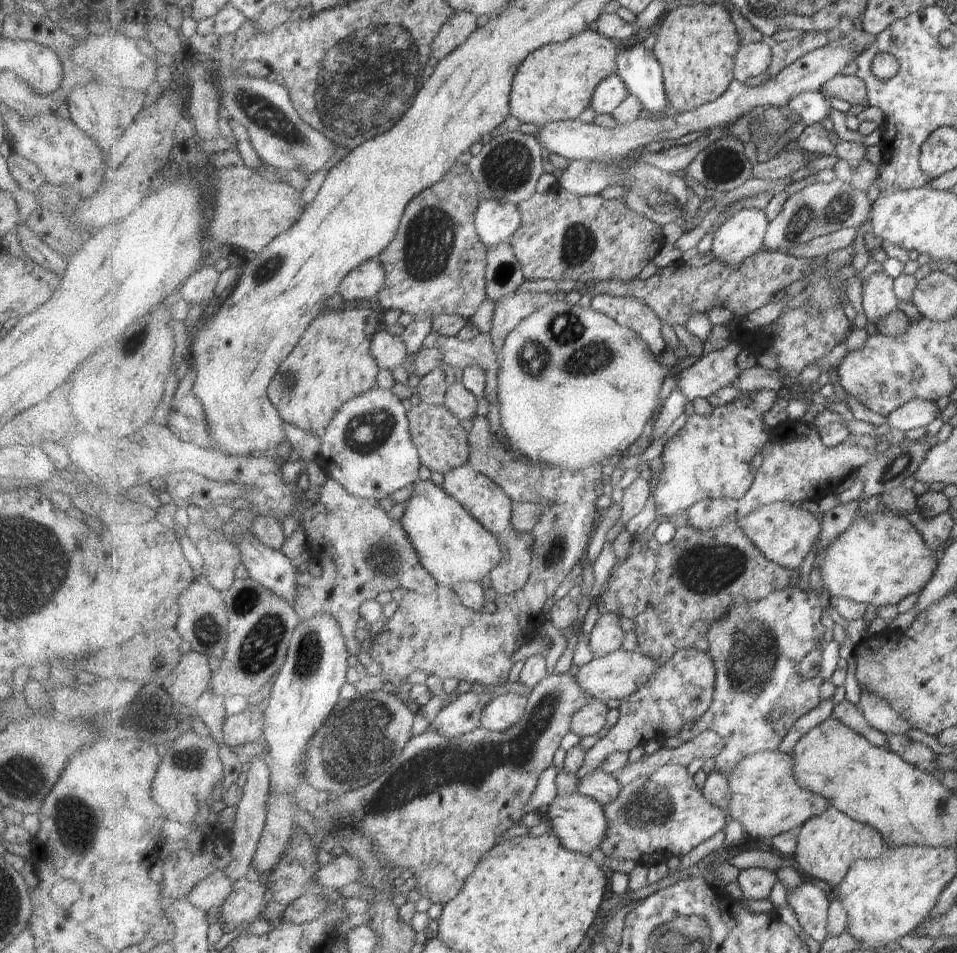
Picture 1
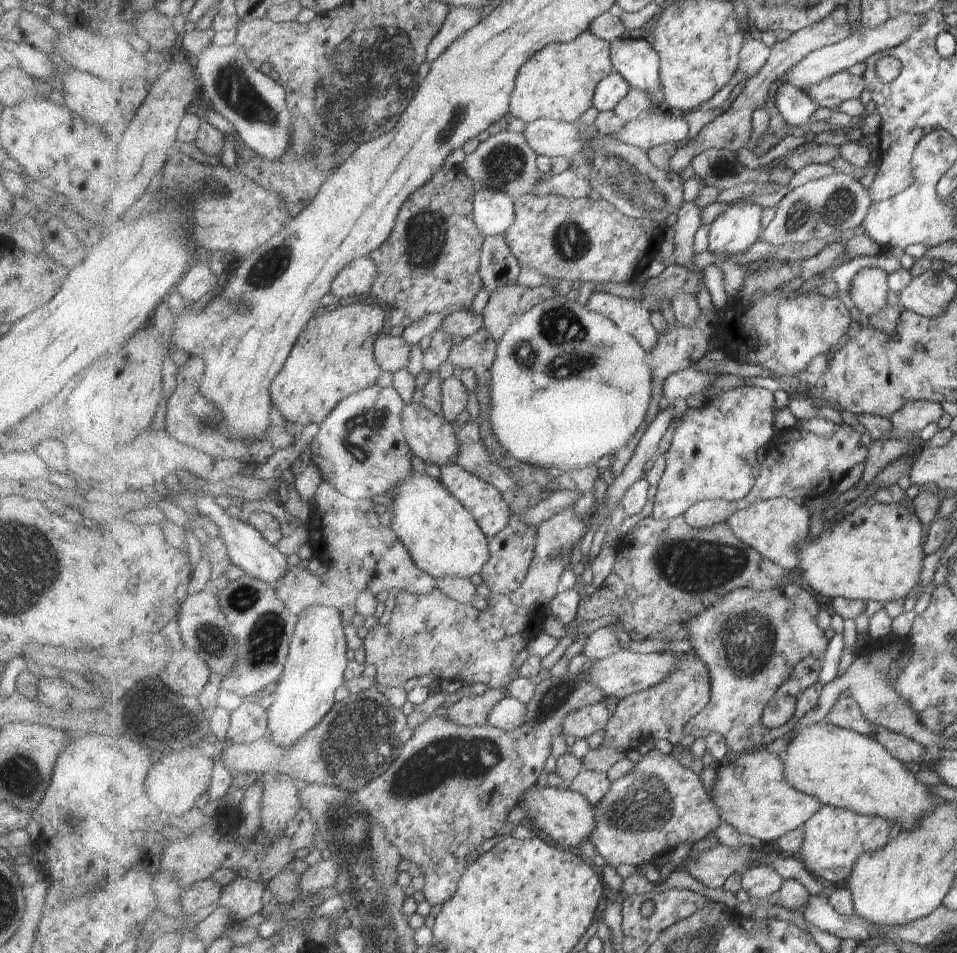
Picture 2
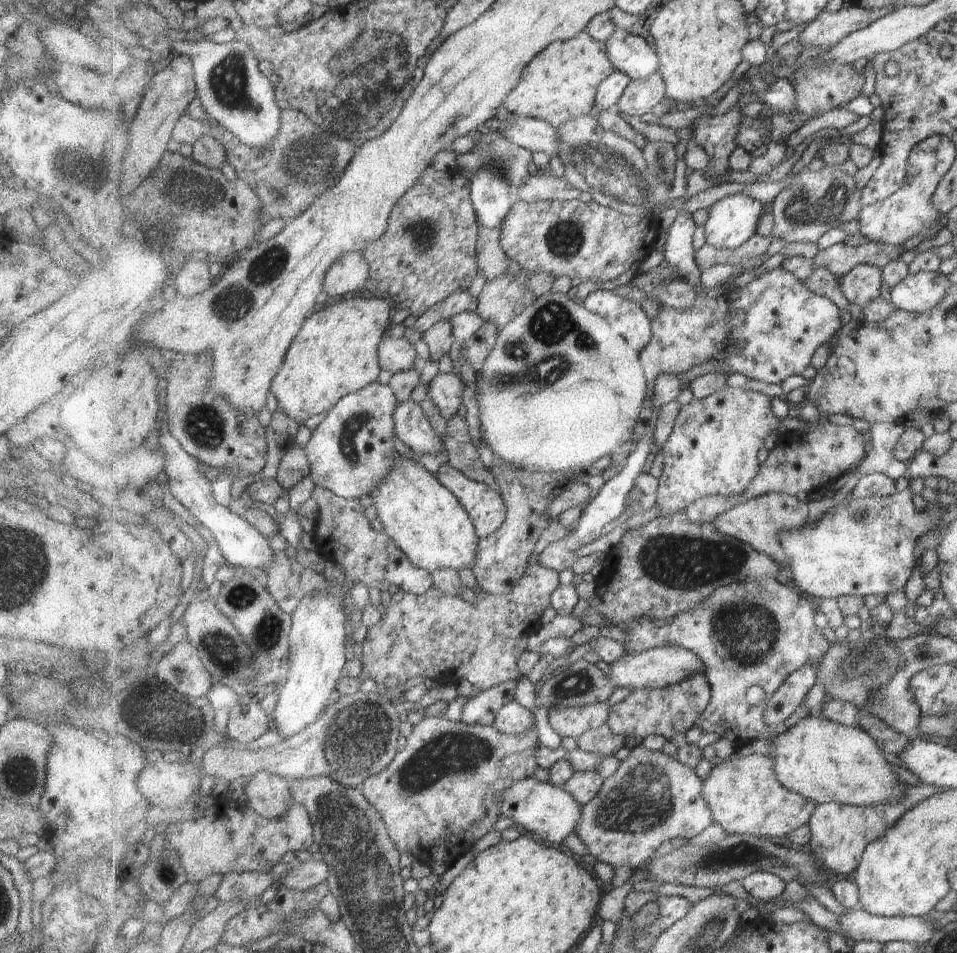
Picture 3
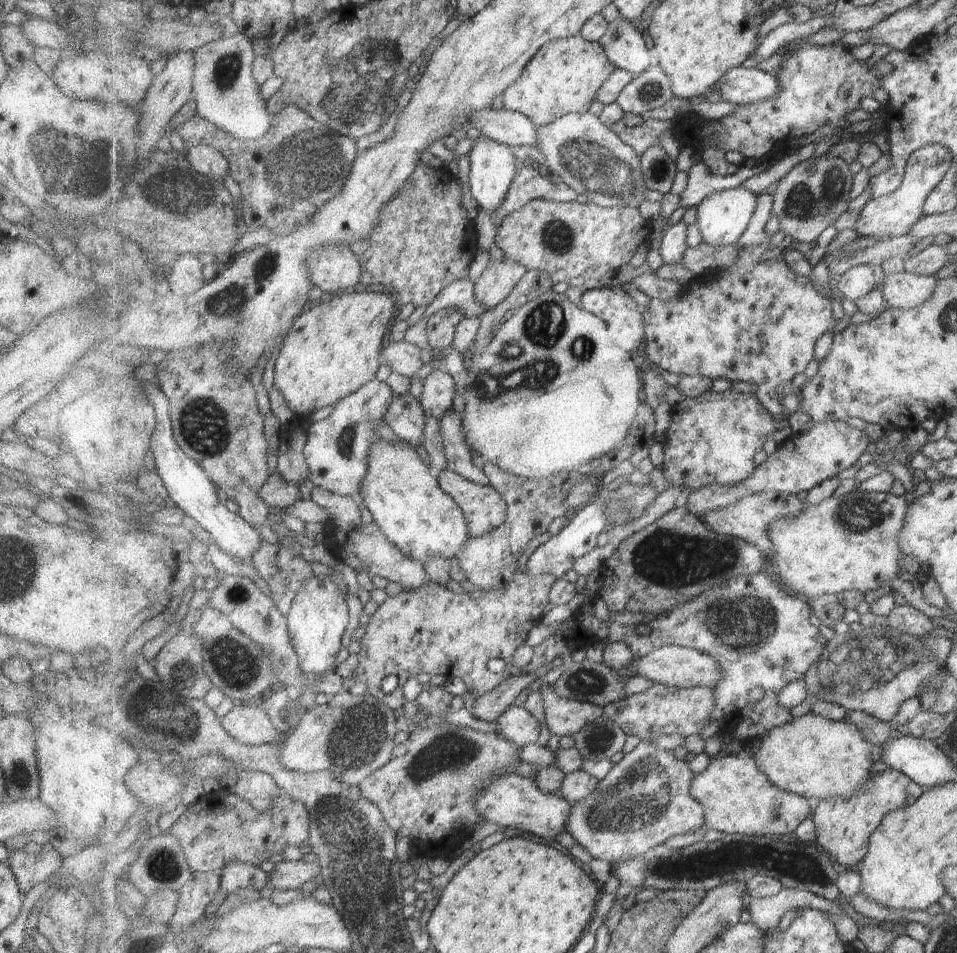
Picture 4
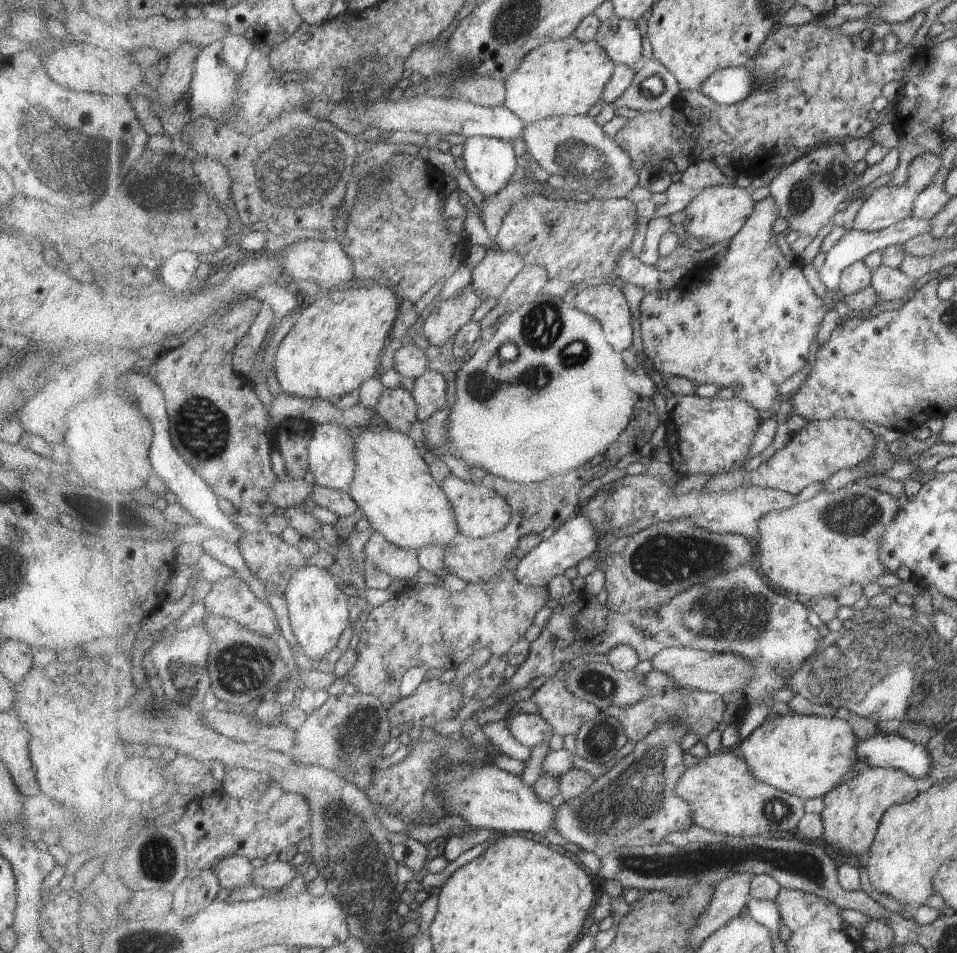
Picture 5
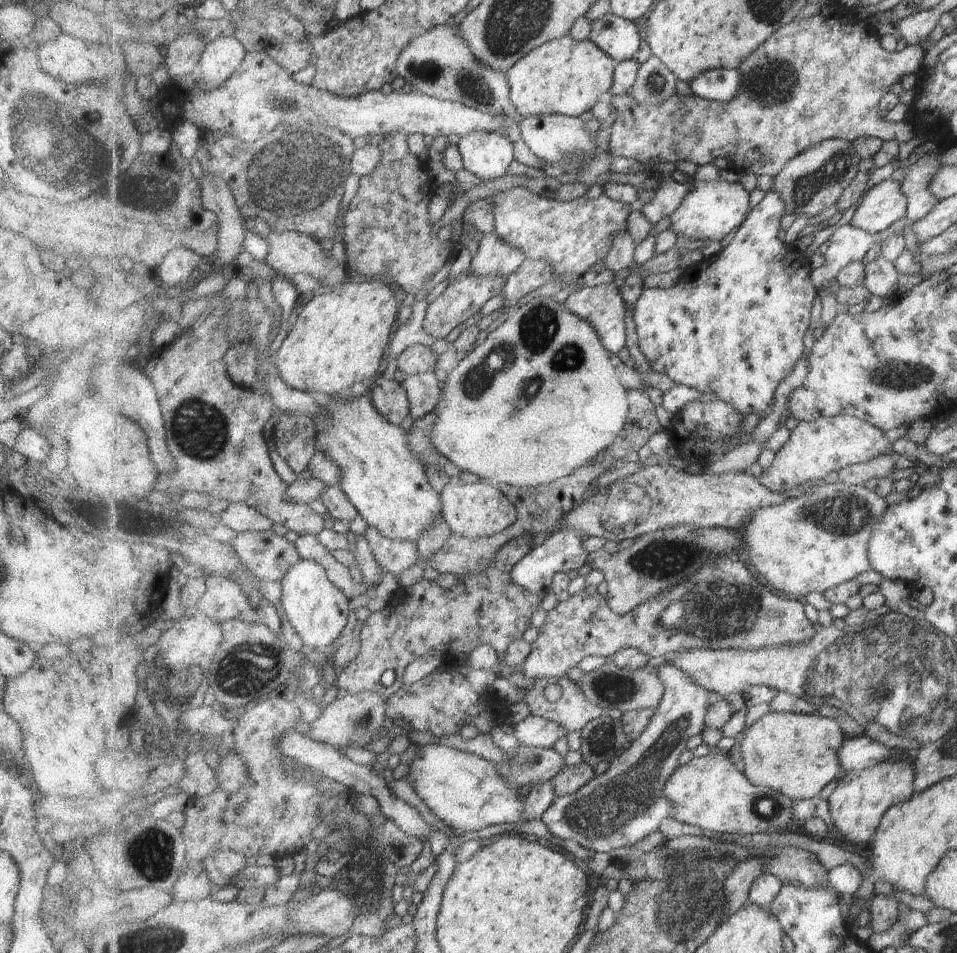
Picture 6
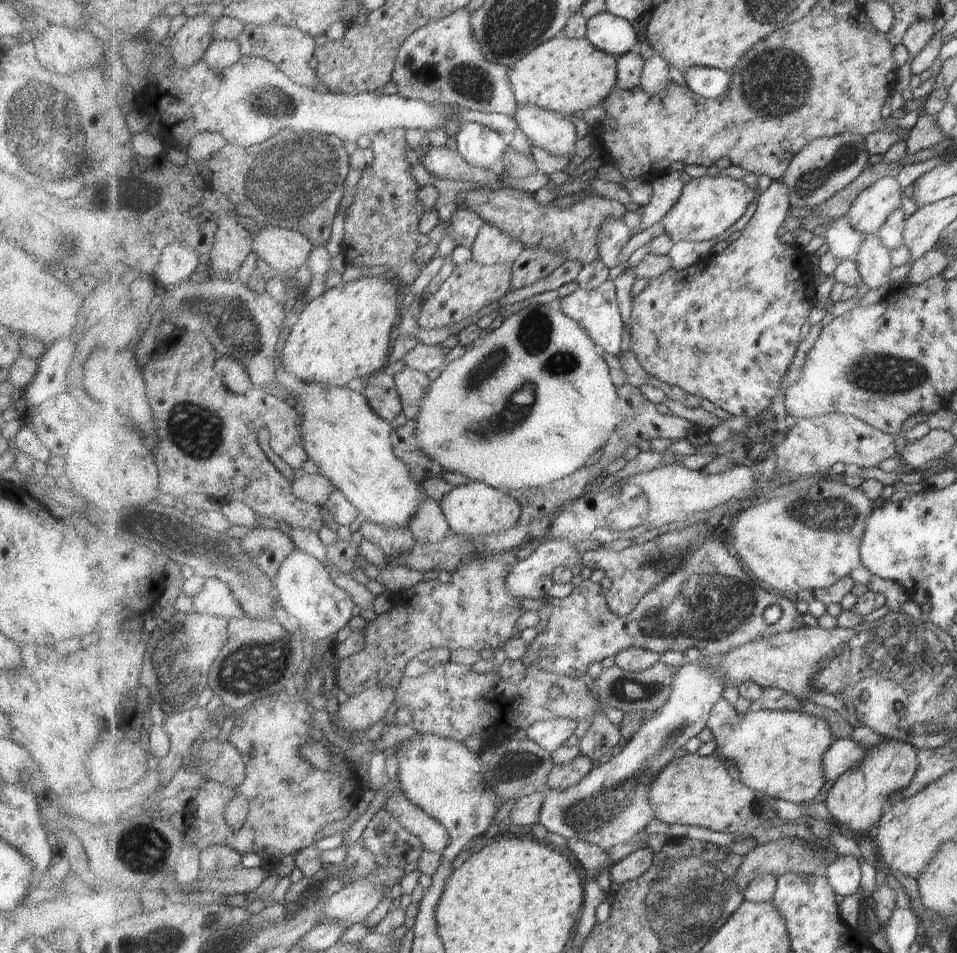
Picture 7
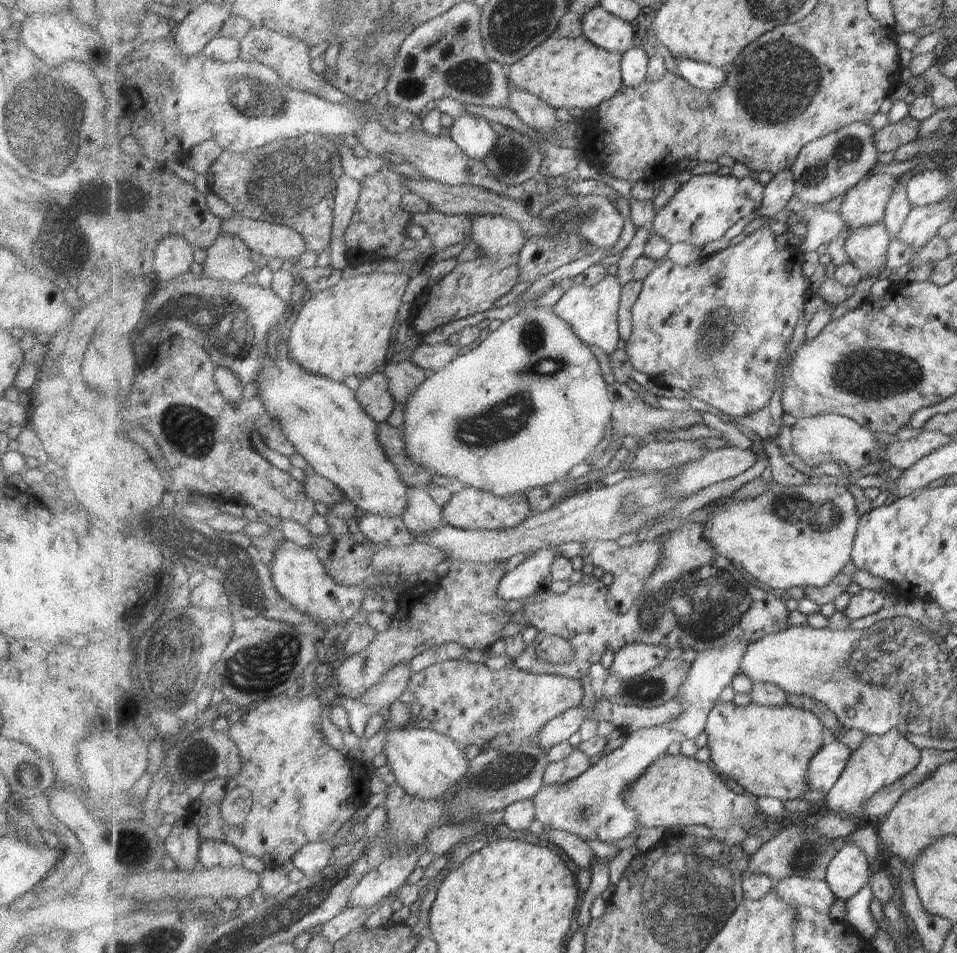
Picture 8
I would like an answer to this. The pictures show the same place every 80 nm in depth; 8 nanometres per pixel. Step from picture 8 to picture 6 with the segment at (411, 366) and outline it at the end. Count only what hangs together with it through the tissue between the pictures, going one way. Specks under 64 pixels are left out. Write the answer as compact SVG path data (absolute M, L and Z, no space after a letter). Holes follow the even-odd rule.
M428 372L405 375L402 387L410 402L410 416L414 421L435 412L442 395L440 373Z

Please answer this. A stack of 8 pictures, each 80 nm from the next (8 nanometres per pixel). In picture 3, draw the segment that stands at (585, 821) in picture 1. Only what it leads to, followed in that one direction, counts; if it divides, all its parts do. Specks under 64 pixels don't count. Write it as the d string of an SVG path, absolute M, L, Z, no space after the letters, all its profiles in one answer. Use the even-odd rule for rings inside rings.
M527 777L505 792L501 804L501 818L511 819L517 828L533 832L546 842L563 844L567 835L576 834L578 824L582 822L582 806L583 804L565 788Z

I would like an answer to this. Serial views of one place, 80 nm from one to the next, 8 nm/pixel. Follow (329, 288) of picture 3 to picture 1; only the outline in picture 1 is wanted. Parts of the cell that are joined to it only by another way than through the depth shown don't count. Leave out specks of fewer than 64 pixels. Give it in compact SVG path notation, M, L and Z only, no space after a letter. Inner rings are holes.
M371 259L357 267L355 272L351 271L351 276L343 282L343 288L339 288L339 294L347 302L377 300L385 283L386 270L377 259Z

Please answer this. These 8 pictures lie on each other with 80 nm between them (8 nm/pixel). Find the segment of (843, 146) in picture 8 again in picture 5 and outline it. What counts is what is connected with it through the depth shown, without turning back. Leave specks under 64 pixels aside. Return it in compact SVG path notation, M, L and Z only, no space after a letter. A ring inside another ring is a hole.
M833 143L817 147L783 168L769 188L770 194L778 201L780 216L788 221L791 230L800 232L801 243L804 243L817 236L819 230L831 222L855 178L855 161L843 144Z

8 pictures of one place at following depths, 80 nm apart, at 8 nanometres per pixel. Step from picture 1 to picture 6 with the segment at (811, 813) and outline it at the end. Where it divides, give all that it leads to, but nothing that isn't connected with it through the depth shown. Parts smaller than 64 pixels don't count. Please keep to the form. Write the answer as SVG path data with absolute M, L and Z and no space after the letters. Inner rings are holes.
M713 751L704 757L693 756L676 768L664 788L664 794L674 805L672 816L715 835L784 832L785 824L791 820L791 799L772 788L755 786L729 757Z

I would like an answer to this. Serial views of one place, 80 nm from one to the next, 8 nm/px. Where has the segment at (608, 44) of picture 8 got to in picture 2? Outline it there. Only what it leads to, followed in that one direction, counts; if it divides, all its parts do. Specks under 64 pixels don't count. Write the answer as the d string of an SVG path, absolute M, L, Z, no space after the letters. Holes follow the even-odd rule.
M625 36L611 42L610 53L615 72L622 74L632 87L651 93L655 105L663 99L660 56L653 44Z

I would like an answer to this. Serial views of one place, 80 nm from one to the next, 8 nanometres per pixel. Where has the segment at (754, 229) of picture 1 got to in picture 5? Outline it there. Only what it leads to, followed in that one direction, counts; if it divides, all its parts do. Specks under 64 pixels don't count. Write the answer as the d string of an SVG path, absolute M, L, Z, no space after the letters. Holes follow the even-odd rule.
M723 185L706 188L693 198L684 210L686 219L681 223L688 234L701 241L704 246L716 245L726 240L733 240L745 226L747 219L753 214L755 200L751 190L736 185Z

